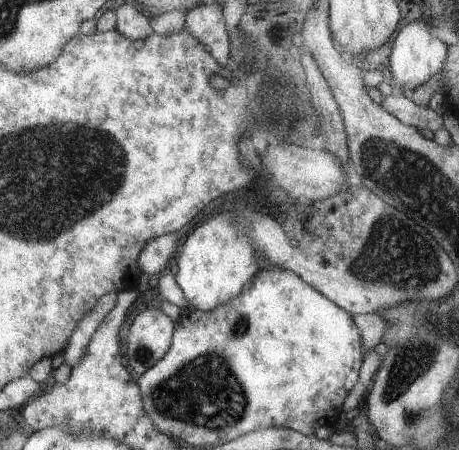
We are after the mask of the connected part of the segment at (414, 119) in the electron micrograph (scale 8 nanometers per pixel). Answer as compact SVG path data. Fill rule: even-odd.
M392 95L382 96L381 109L393 115L401 123L418 131L437 131L442 127L442 115L429 108L417 107L410 97Z

